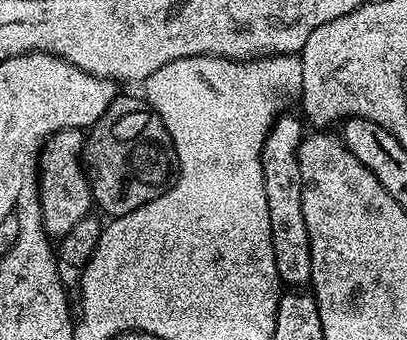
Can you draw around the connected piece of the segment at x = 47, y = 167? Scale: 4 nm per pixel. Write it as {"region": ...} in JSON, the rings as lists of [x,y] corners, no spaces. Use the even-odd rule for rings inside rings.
{"region":[[[62,130],[52,134],[39,151],[39,199],[43,227],[52,239],[62,240],[93,210],[91,185],[83,164],[83,130]]]}

